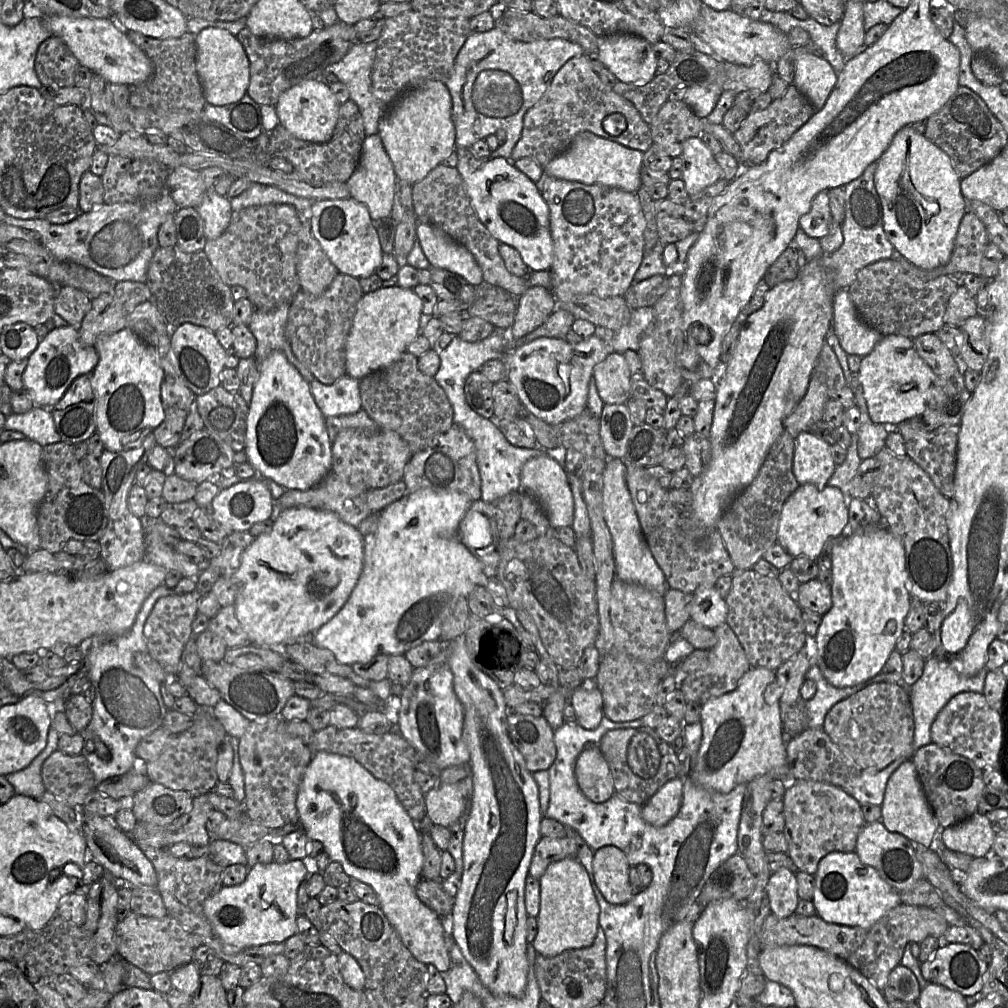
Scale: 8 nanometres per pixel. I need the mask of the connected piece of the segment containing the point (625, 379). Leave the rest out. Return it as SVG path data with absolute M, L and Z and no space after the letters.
M613 352L594 368L593 380L606 404L625 404L630 397L632 374L623 353Z

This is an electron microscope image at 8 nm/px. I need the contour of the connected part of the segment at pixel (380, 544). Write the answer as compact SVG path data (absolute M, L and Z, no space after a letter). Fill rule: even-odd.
M421 489L408 492L401 499L389 504L379 512L379 520L375 532L369 533L364 539L364 566L359 581L343 608L329 621L321 625L312 635L313 642L327 649L342 664L352 665L357 662L367 662L379 653L387 655L404 655L408 650L429 640L439 640L442 623L451 608L460 597L467 597L478 585L485 586L487 577L483 573L480 560L458 535L461 521L472 504L471 498L464 493L439 493L431 489Z

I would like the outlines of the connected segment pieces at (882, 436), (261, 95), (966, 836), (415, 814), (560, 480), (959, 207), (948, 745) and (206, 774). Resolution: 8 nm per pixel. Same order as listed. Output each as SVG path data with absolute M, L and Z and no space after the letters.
M858 387L854 394L856 400L855 406L859 408L861 413L861 425L855 433L858 435L858 455L861 460L865 460L874 457L885 447L890 427L876 424L871 420L862 387Z
M341 21L323 30L313 30L305 38L265 38L254 35L247 27L236 36L249 59L250 81L247 94L259 105L272 106L289 88L306 80L318 80L329 66L342 60L357 42L353 25Z
M978 812L941 831L944 847L969 854L973 858L990 856L994 839L994 824Z
M329 725L316 731L308 745L315 754L320 751L344 755L355 759L374 777L386 782L396 793L398 800L414 822L427 817L425 794L414 781L414 756L417 750L396 731L384 734L367 733L358 727L337 728Z
M547 453L529 459L522 467L521 489L533 496L543 507L550 524L558 530L572 526L574 520L574 499L568 481L567 471Z
M905 126L877 160L874 185L883 207L883 228L899 257L912 265L933 270L946 264L952 254L961 219L968 202L961 193L961 178L952 167L949 156L912 126Z
M958 693L947 702L933 721L931 742L971 760L980 769L1001 769L1003 753L1001 712L992 709L982 693Z
M198 706L199 724L176 736L172 745L153 761L145 764L145 775L151 783L182 790L196 797L213 792L219 783L216 763L221 744L228 736L225 728L208 707Z

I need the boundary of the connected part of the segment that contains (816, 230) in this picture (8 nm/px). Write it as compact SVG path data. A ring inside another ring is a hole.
M823 190L814 197L809 212L800 217L799 227L809 236L821 239L828 234L832 221L828 190Z

